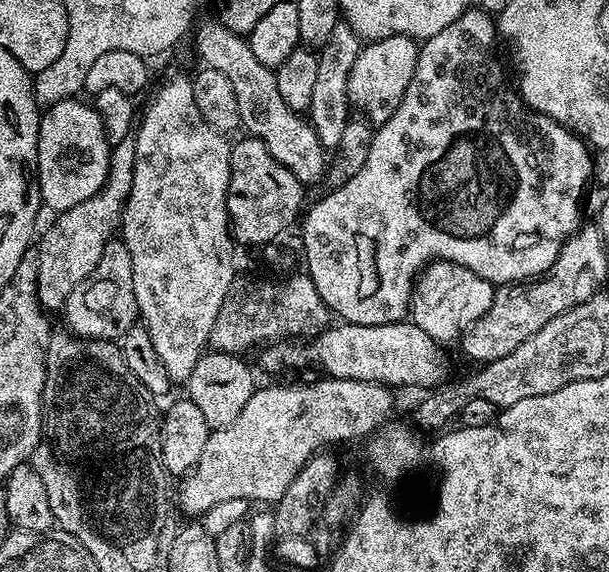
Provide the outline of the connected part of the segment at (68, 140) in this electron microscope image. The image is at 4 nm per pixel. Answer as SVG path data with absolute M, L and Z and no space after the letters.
M82 98L66 99L57 105L46 108L39 120L39 197L44 208L51 213L65 209L73 209L73 205L81 205L81 201L89 201L105 185L107 174L111 168L111 148L105 125L98 112L90 102L82 103Z

